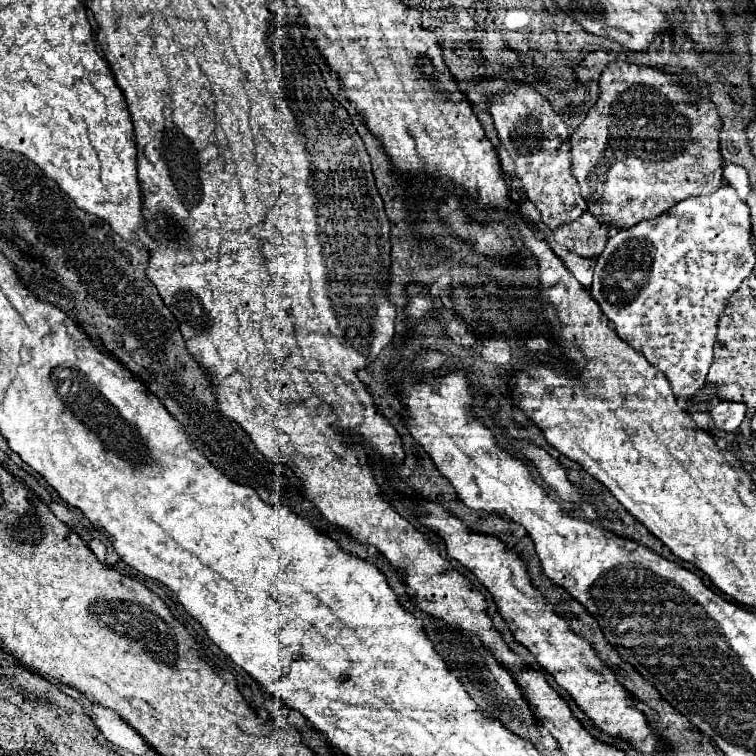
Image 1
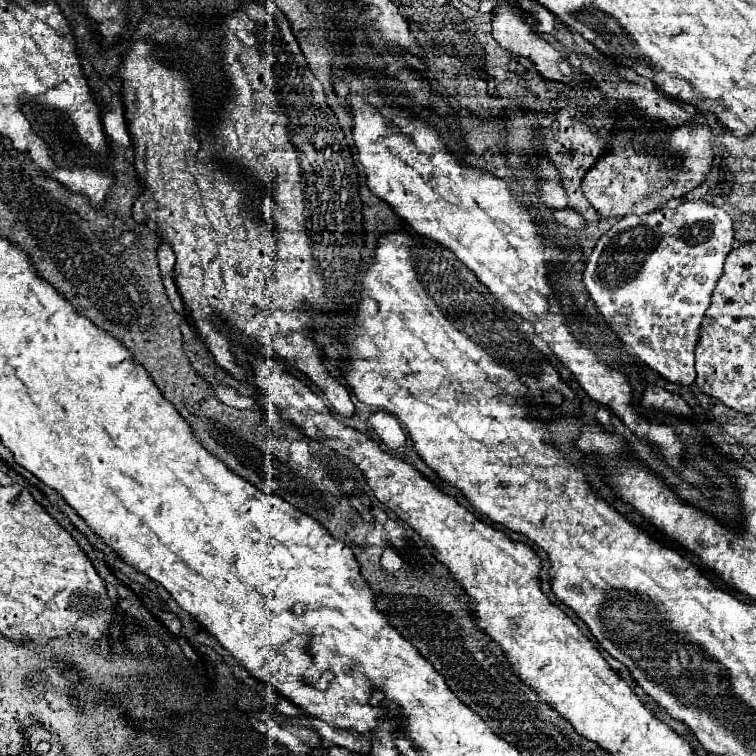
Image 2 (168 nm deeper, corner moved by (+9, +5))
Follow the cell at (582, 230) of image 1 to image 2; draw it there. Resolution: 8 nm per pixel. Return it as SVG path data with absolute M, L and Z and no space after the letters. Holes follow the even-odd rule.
M556 209L552 211L552 219L562 225L562 227L568 227L568 229L576 229L576 227L586 227L586 221L584 217L574 211L574 209Z

